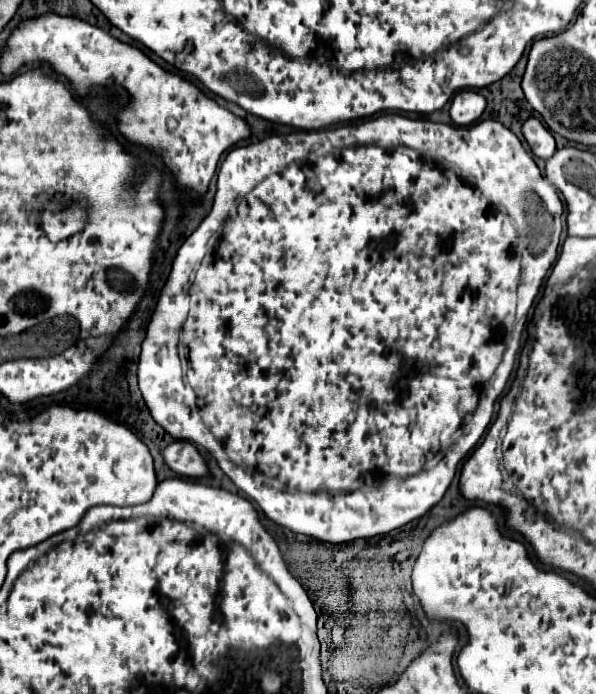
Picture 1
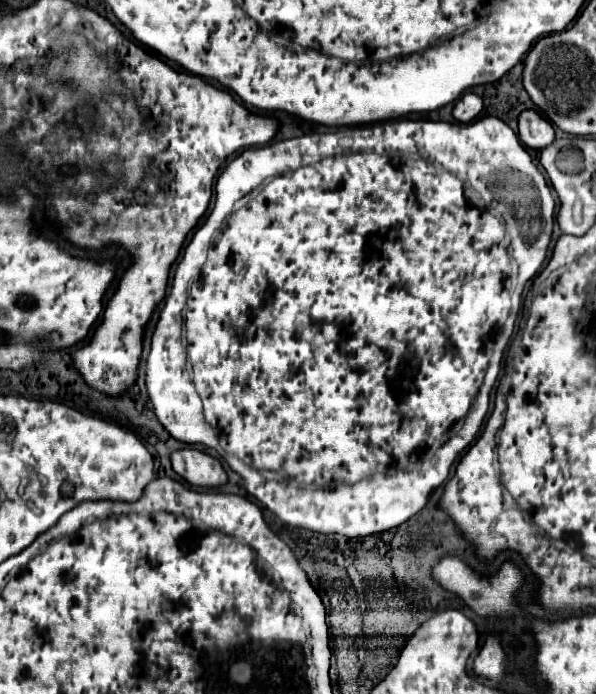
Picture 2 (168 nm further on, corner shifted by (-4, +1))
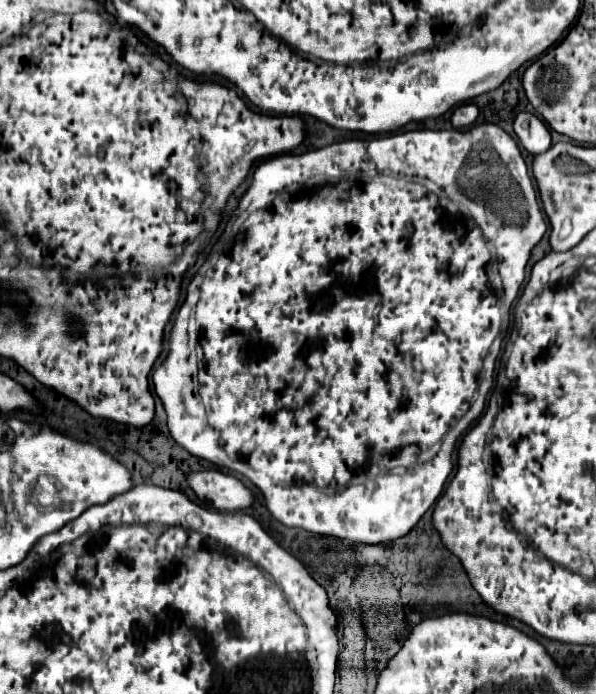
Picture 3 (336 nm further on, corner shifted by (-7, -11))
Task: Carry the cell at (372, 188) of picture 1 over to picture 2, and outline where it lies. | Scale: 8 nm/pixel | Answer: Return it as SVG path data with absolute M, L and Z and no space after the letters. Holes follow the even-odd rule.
M484 116L470 124L403 118L399 122L390 120L364 128L344 128L334 134L308 134L244 150L220 174L210 218L186 246L174 274L172 290L160 308L160 320L146 360L146 386L158 420L176 440L218 450L224 462L244 478L246 491L286 524L322 534L344 534L348 538L368 536L404 524L420 512L428 502L428 496L444 484L452 462L480 430L488 412L486 390L492 390L492 384L497 381L506 347L521 312L525 287L517 288L518 272L530 280L542 268L552 236L554 210L556 202L546 178L522 148L517 133L496 116ZM184 316L186 348L182 346ZM492 354L494 360L490 360ZM460 422L464 428L458 428ZM433 447L438 450L432 458L424 460L426 450Z

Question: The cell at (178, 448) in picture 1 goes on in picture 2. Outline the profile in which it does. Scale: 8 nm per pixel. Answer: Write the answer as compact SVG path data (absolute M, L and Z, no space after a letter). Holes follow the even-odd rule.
M178 450L172 454L172 468L192 486L216 488L228 482L228 474L218 458L204 454L200 450Z

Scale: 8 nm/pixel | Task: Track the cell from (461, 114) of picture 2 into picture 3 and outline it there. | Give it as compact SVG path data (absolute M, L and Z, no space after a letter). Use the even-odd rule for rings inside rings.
M466 102L453 110L451 124L457 130L465 130L465 128L473 126L477 120L477 116L479 116L479 108L473 102Z

